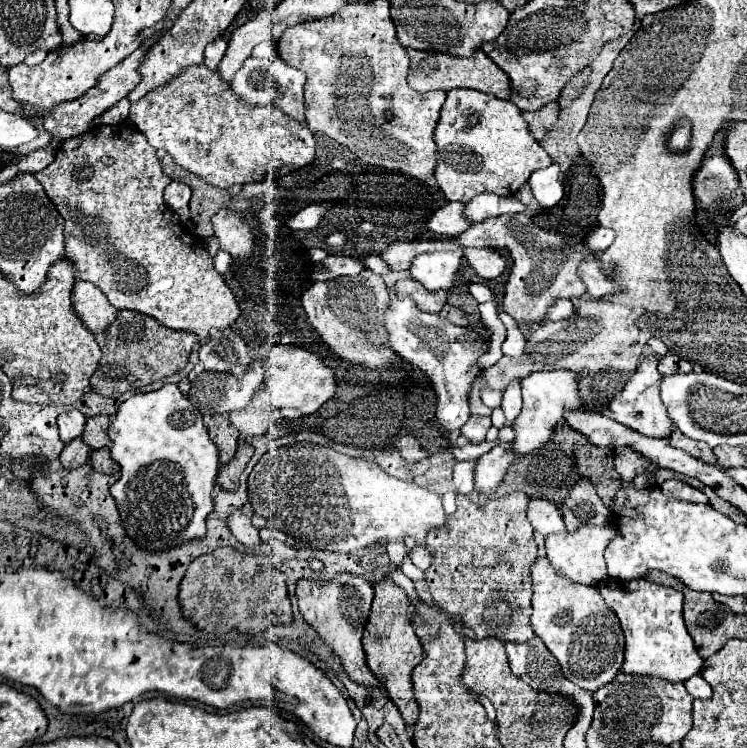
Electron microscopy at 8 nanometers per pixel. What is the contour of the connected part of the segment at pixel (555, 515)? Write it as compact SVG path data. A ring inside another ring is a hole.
M531 499L527 517L529 517L533 529L545 537L551 533L565 533L567 531L559 509L545 499Z

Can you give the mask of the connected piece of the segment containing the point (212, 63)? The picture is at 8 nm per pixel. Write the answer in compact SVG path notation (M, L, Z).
M217 39L217 41L213 41L213 43L207 45L207 49L205 49L205 65L207 65L211 71L217 71L219 63L221 63L225 51L227 51L227 47L229 47L229 45L227 45L225 39Z

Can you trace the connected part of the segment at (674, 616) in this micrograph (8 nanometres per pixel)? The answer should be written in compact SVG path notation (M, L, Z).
M605 579L599 585L599 591L607 607L619 617L625 633L625 661L621 665L621 673L649 675L677 683L701 671L703 659L697 655L693 639L683 623L683 593L655 585L647 579L633 579L631 583Z

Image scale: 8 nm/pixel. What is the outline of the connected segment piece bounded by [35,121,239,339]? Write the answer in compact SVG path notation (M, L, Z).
M123 121L119 125L97 125L93 129L89 129L87 133L79 135L79 137L71 137L67 141L61 143L59 151L55 153L55 159L51 165L47 165L45 169L37 171L35 173L35 179L45 185L45 193L47 197L57 205L61 217L65 219L65 239L67 239L67 259L73 261L75 269L77 269L77 279L81 281L91 281L95 283L109 299L109 303L113 303L117 309L131 309L131 311L139 311L139 313L145 313L149 317L155 317L159 323L163 323L165 327L171 327L171 329L177 329L177 331L189 331L189 333L195 333L199 335L201 339L205 339L209 335L211 329L229 329L237 317L239 317L239 307L237 307L237 301L231 293L231 289L227 287L225 279L215 271L215 265L213 261L209 259L207 251L205 251L205 245L203 239L189 233L185 226L180 224L171 223L171 217L173 217L173 211L165 205L163 201L163 191L165 187L171 183L171 179L163 173L163 167L161 167L161 161L159 158L165 156L164 149L158 149L155 151L145 135L141 131L137 131L137 127L129 121Z

